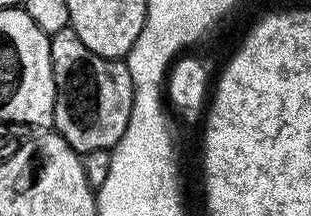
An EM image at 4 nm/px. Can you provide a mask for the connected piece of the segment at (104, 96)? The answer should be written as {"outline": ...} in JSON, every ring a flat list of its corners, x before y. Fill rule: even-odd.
{"outline":[[73,28,60,30,50,37,50,61,54,71,54,123,59,136,72,146,75,152,85,154,92,150,110,150,120,142,124,130,128,126,128,118,132,114,134,87,132,74,128,74,125,59,109,60,84,46]]}

